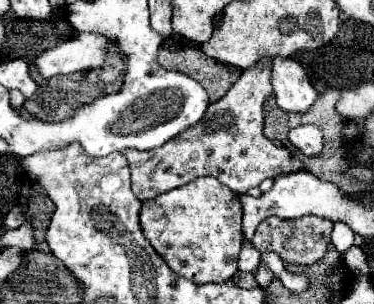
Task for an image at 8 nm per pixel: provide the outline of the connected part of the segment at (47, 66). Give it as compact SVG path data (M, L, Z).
M81 33L61 45L41 53L35 63L39 73L49 79L77 71L91 71L105 61L105 39L95 33Z

